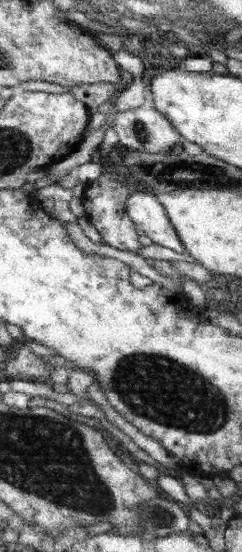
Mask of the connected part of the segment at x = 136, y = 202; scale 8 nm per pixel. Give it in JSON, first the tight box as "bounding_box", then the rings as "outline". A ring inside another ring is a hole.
{"bounding_box":[126,191,186,254],"outline":[[[134,191],[127,199],[126,212],[140,233],[150,237],[154,243],[186,254],[185,244],[156,194]]]}

